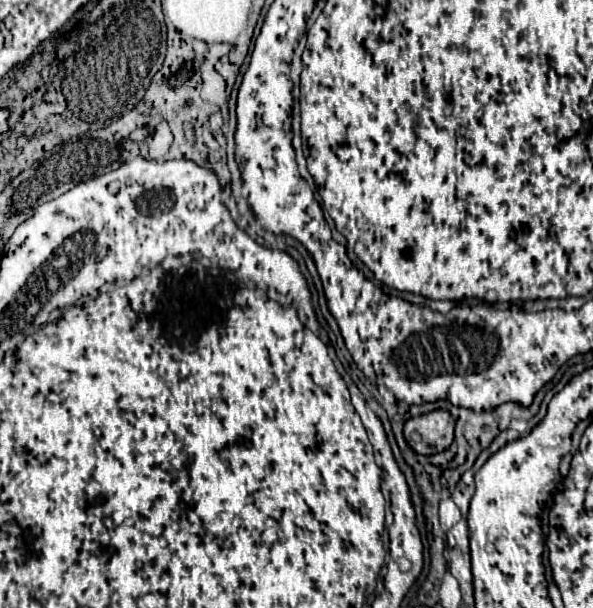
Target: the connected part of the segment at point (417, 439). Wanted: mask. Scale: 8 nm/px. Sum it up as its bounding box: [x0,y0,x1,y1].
[404,410,456,454]

